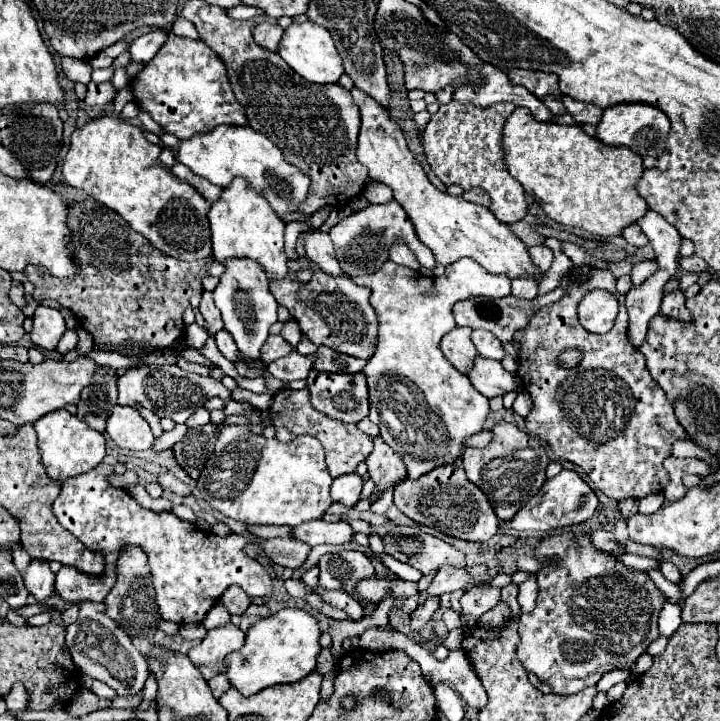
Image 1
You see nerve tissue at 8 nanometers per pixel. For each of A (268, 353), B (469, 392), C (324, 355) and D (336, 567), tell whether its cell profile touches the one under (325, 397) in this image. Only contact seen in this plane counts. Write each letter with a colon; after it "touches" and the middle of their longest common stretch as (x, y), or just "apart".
A: apart
B: touches (367, 392)
C: touches (336, 372)
D: apart

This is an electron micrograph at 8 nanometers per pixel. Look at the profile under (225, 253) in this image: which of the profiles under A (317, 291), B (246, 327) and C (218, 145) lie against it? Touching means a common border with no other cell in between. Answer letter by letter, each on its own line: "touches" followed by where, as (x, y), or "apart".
A: touches (286, 273)
B: touches (252, 260)
C: touches (254, 190)

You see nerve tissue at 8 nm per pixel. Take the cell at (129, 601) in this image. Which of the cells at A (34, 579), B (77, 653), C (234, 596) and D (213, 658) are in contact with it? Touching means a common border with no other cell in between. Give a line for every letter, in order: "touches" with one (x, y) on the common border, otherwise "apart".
A: apart
B: touches (115, 621)
C: apart
D: apart

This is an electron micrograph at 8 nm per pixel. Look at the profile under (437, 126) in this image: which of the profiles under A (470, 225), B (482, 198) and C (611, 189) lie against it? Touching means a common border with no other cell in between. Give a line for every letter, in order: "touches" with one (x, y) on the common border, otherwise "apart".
A: touches (497, 218)
B: touches (484, 190)
C: touches (503, 154)

